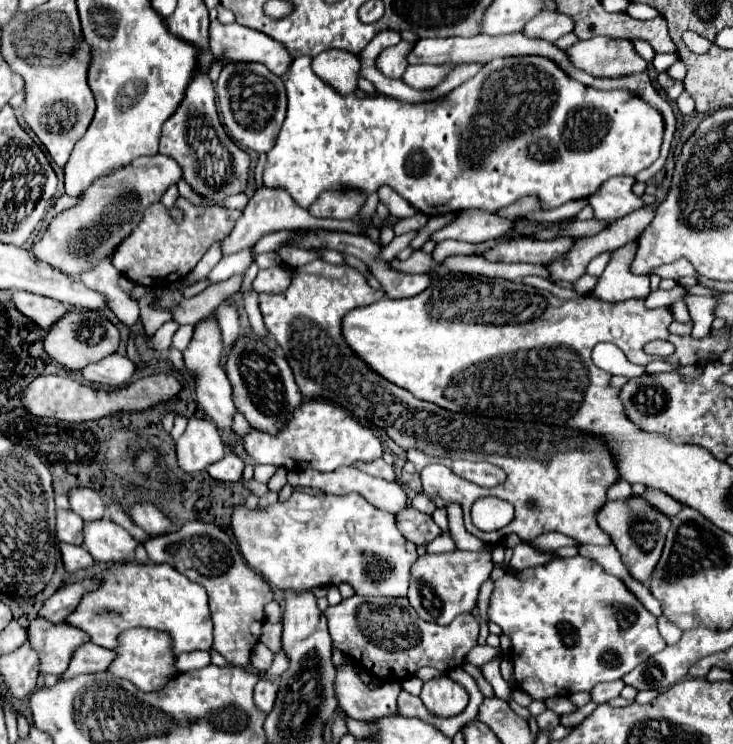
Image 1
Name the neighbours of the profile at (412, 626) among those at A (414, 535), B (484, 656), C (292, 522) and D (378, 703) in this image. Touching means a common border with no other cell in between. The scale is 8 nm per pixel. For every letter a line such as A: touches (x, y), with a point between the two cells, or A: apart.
A: apart
B: touches (469, 662)
C: touches (380, 595)
D: touches (391, 680)

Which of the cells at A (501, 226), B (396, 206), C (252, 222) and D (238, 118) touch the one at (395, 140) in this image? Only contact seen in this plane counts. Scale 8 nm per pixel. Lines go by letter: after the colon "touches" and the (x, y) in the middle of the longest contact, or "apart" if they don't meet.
A: touches (476, 208)
B: touches (399, 194)
C: touches (287, 194)
D: touches (284, 116)

